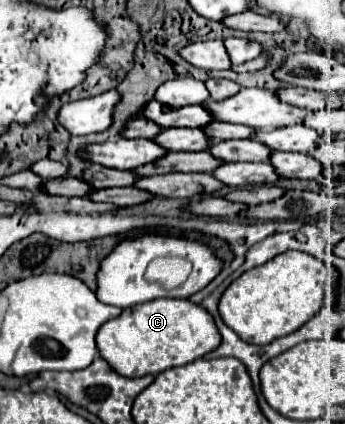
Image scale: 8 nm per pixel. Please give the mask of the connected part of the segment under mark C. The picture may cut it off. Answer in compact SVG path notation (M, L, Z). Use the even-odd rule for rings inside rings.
M156 298L126 308L118 318L108 320L98 330L98 352L126 378L160 374L162 370L184 366L216 350L220 344L222 336L212 314L204 306L182 298Z

